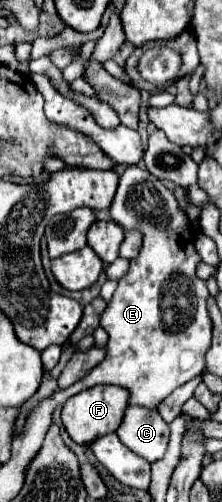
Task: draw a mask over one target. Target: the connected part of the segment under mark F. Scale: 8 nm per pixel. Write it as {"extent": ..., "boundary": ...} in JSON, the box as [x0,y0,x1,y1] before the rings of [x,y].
{"extent":[61,386,129,446],"boundary":[[[93,386],[67,400],[67,404],[63,406],[63,412],[61,412],[61,420],[75,444],[89,446],[97,438],[111,434],[119,428],[127,406],[129,406],[129,390],[119,388],[119,386]]]}

